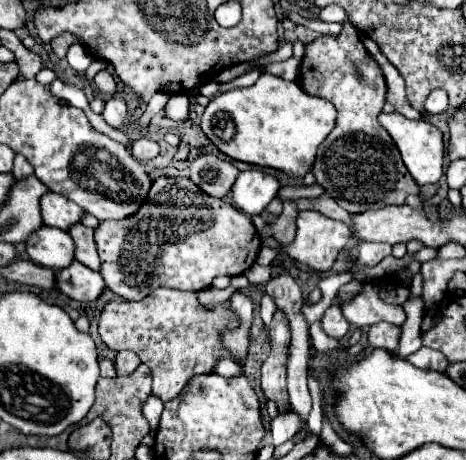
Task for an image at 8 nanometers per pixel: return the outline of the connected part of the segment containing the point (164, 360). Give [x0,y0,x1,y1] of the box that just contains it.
[98,289,236,403]

